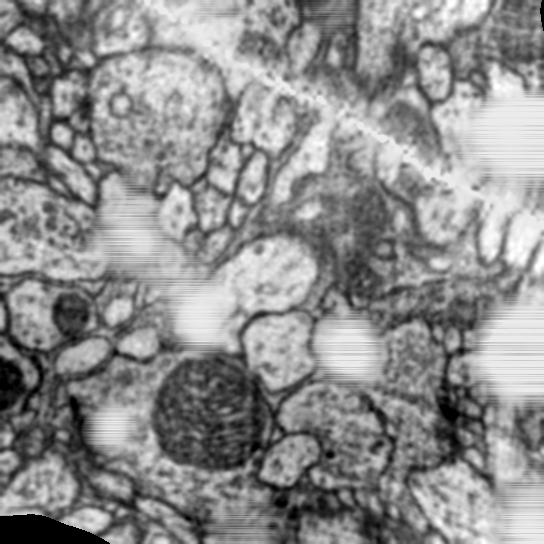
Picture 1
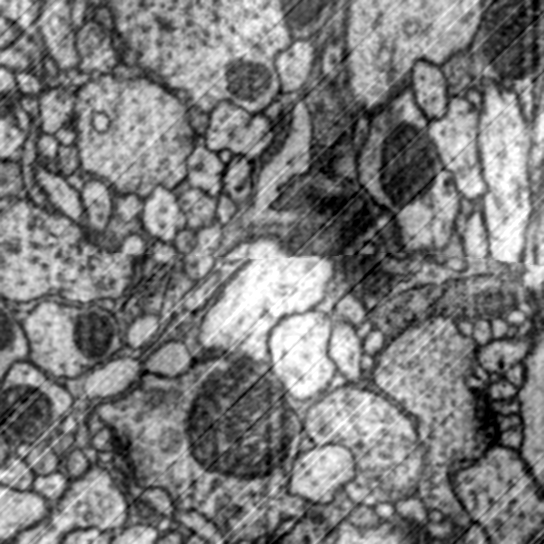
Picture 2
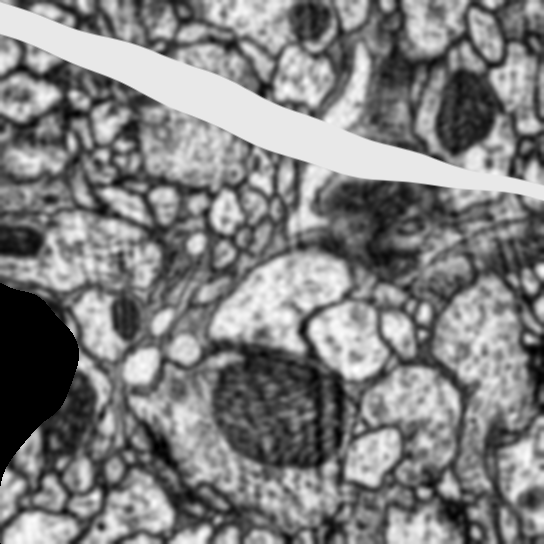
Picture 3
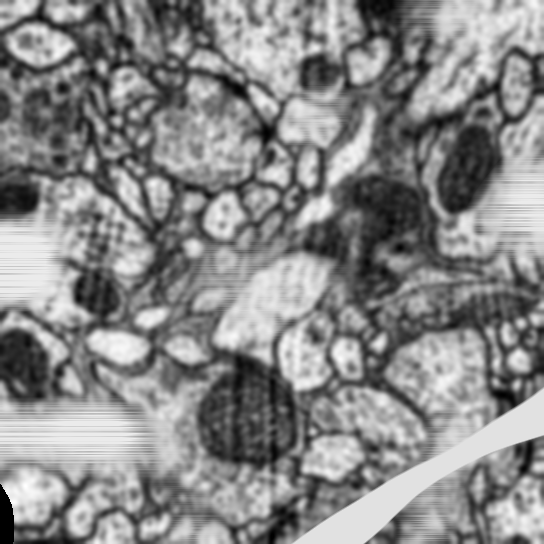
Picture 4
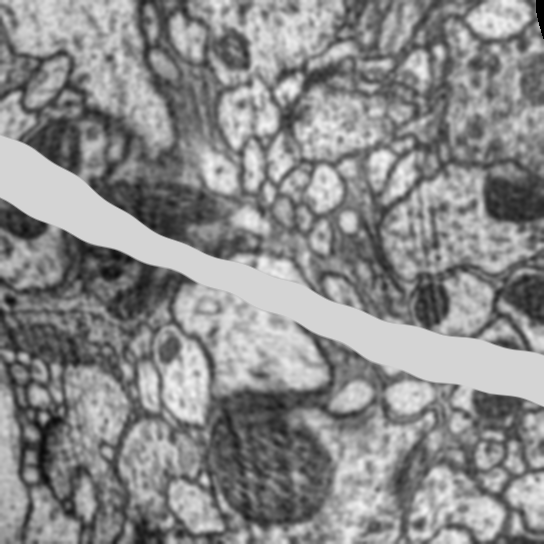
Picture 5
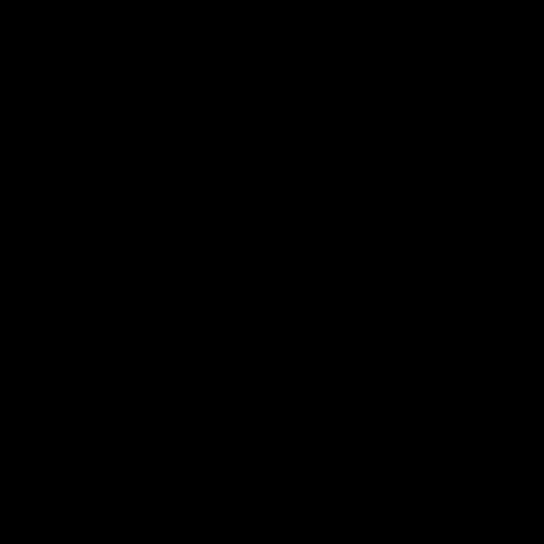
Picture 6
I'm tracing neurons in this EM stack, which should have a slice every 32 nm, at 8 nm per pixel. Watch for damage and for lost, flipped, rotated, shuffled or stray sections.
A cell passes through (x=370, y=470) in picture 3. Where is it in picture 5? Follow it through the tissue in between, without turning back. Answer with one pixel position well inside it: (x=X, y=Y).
(x=197, y=511)

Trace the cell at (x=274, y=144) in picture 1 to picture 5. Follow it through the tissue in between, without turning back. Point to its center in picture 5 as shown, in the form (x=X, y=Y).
(x=255, y=110)

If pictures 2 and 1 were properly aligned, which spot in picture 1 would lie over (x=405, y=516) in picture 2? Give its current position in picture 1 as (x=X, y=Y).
(x=361, y=502)

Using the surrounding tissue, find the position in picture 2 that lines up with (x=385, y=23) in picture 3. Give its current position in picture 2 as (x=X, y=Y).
(x=326, y=83)

